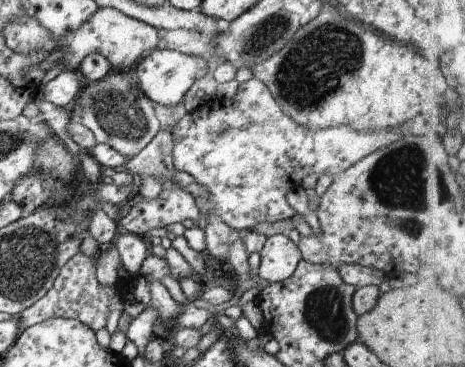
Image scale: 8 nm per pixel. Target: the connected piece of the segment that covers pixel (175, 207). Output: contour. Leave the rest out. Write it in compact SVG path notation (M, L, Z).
M162 189L155 199L138 196L137 205L117 222L122 231L143 237L151 229L161 229L171 223L197 225L201 221L194 197L184 189Z

